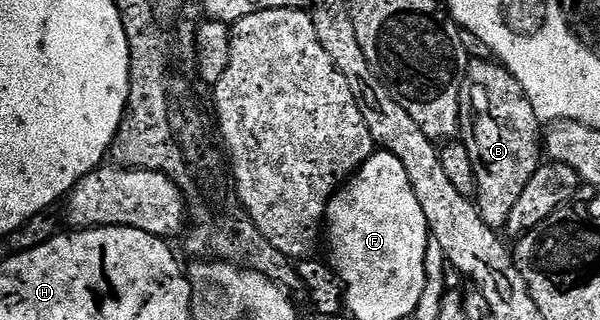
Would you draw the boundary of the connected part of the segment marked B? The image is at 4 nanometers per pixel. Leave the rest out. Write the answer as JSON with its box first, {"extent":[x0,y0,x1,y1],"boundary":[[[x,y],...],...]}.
{"extent":[458,59,540,231],"boundary":[[[474,59],[465,66],[462,79],[462,90],[458,96],[462,113],[470,113],[470,133],[474,141],[470,145],[470,154],[474,160],[474,170],[478,180],[478,196],[476,204],[484,223],[498,231],[505,226],[508,215],[512,213],[512,207],[516,199],[520,199],[524,187],[528,187],[528,179],[538,170],[540,164],[540,122],[536,111],[532,111],[532,103],[528,103],[528,95],[524,95],[524,87],[510,72],[506,66],[494,59]]]}

